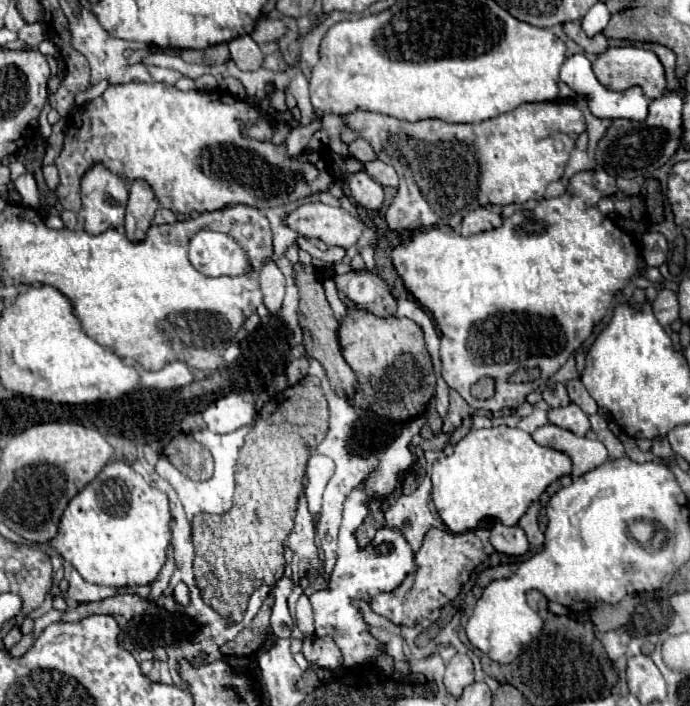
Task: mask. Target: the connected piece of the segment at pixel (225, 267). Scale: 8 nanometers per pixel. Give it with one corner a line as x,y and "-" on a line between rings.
199,230
191,240
191,264
207,276
239,276
250,270
246,253
227,234

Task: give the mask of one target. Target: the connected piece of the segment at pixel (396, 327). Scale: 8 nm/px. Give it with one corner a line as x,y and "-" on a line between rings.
353,308
339,328
339,344
347,364
359,378
373,412
391,420
411,420
425,412
435,394
435,374
423,330
409,318
377,318
367,310

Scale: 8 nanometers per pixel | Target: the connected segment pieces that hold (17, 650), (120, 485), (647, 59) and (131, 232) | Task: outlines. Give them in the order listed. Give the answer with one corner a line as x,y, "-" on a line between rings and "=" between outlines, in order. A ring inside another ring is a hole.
31,632
31,634
25,634
25,636
23,636
23,638
21,638
21,640
19,640
11,650
9,650
11,656
23,656
23,654
31,648
33,640
35,640
35,638
33,638
33,632
=
111,462
107,464
87,488
83,488
65,508
61,520
59,520
59,532
55,540
51,540
51,546
73,564
73,568
93,584
101,586
143,586
151,584
159,568
165,562
165,550
171,542
171,514
169,514
169,502
163,492
157,488
151,488
143,476
139,476
129,464
125,462
=
635,46
607,48
603,54
599,54
593,60
593,72
595,72
597,80
605,88
611,88
613,92
621,92
621,90
639,86
649,100
655,100
665,94
665,70
663,70
659,58
651,50
643,50
643,48
635,48
=
133,180
129,188
129,202
125,212
125,234
129,240
143,240
147,228
153,222
153,214
159,208
151,186
145,180

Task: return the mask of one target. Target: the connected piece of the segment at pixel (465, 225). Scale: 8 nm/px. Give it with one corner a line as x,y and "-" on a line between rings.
477,208
473,212
469,212
463,222
461,222
461,234
463,236
473,236
473,234
479,234
479,232
485,232
485,230
493,230
493,228
499,228
501,226
501,216
491,212
489,208

